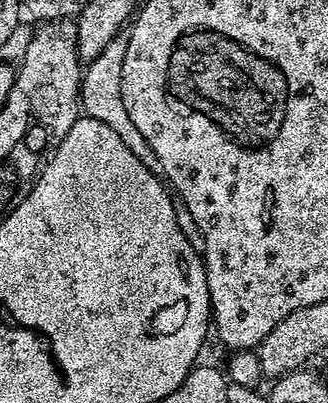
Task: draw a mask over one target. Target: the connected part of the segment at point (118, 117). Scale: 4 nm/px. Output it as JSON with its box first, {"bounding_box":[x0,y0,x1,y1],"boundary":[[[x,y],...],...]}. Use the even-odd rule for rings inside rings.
{"bounding_box":[80,38,158,172],"boundary":[[[116,38],[107,45],[98,57],[85,64],[80,92],[80,107],[85,118],[104,121],[104,125],[108,125],[108,129],[112,129],[112,133],[116,133],[116,137],[120,137],[120,141],[124,141],[124,145],[128,145],[128,149],[132,149],[132,153],[136,153],[136,157],[140,157],[140,161],[149,171],[157,172],[158,158],[156,153],[152,153],[152,149],[148,145],[148,141],[144,141],[140,129],[136,129],[136,125],[132,125],[132,117],[128,117],[128,109],[124,109],[122,74],[124,73],[125,52],[125,42],[121,38]]]}

